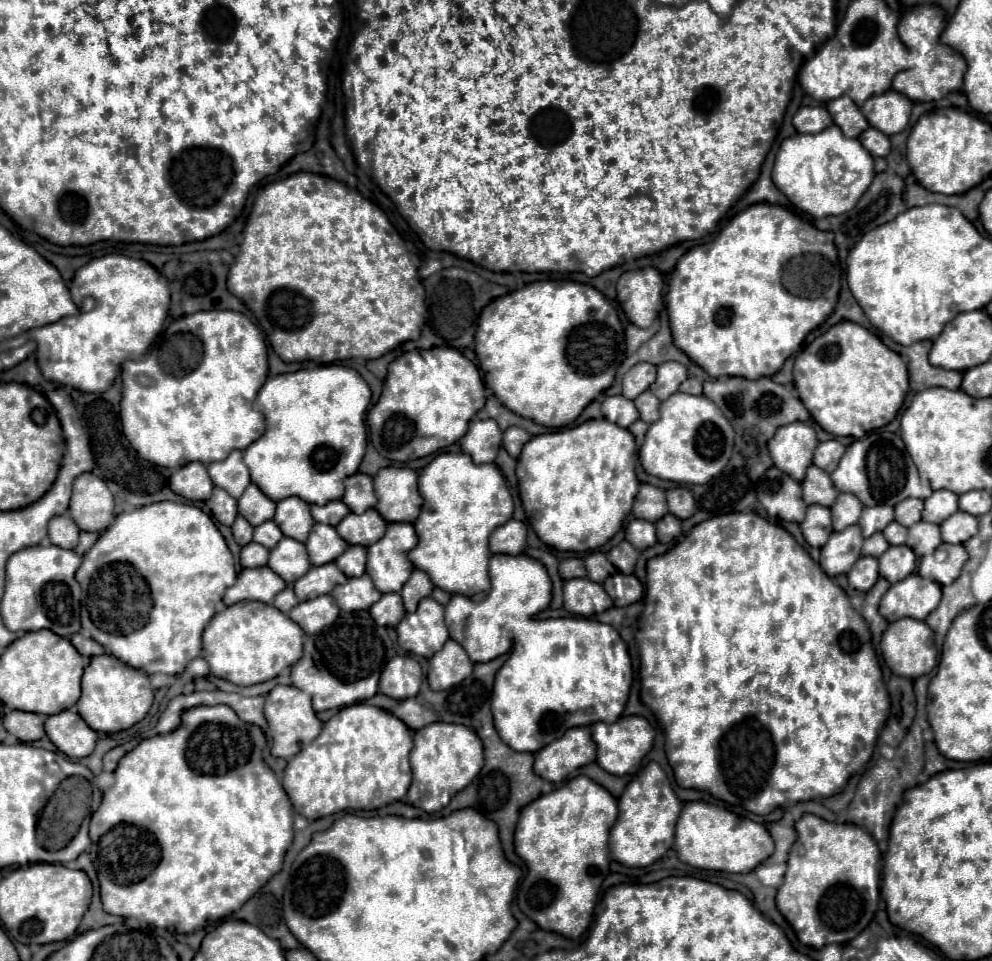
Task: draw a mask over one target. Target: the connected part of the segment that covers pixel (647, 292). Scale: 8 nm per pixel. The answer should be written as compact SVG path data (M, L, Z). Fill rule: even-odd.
M645 267L627 271L617 281L617 299L627 319L637 327L649 327L661 309L663 277L657 269Z

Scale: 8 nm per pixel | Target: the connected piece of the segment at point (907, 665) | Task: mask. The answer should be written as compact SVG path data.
M899 619L887 627L887 631L881 637L881 655L887 667L893 671L893 675L907 677L907 679L917 679L921 675L931 673L931 669L937 665L937 649L933 641L933 631L925 621L917 619Z

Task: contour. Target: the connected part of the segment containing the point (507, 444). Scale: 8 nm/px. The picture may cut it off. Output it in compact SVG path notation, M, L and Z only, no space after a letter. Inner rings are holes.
M509 427L505 433L503 433L503 447L507 449L507 453L511 455L511 457L519 457L519 453L521 453L521 449L523 449L523 445L527 443L531 439L531 435L525 431L525 429L521 429L521 427Z

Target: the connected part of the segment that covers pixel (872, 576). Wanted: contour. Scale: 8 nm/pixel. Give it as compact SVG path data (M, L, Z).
M861 557L849 571L849 587L857 591L869 591L879 579L879 563L875 557Z

